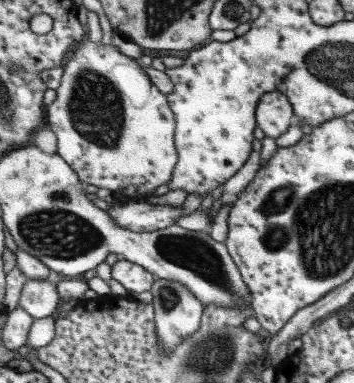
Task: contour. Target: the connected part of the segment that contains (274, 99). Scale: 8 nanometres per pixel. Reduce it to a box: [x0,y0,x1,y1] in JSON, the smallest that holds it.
[257,92,297,138]

